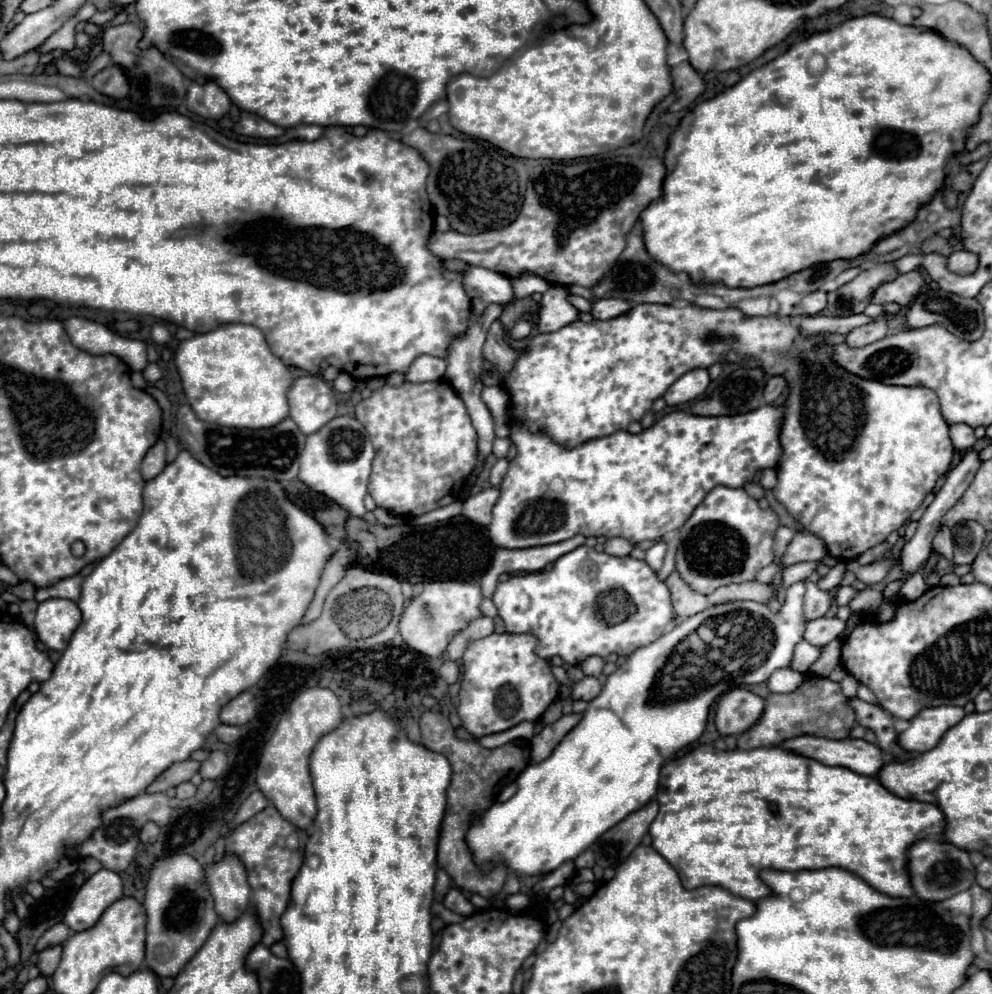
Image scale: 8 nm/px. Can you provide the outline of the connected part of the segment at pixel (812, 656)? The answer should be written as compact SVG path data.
M802 640L796 648L794 648L794 656L792 656L792 664L790 668L796 672L808 672L808 668L818 660L820 656L820 648L808 644L806 640Z

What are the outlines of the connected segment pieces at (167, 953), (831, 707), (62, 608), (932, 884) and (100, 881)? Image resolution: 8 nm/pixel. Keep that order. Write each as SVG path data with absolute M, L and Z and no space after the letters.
M174 854L154 864L146 886L146 964L158 976L176 976L200 950L212 928L218 924L214 900L208 892L204 866L188 854Z
M806 674L802 686L798 686L794 692L770 694L766 698L766 706L760 720L738 736L738 748L752 750L762 746L776 746L788 738L802 736L802 734L844 740L850 736L850 730L856 726L856 714L848 702L850 700L842 694L840 684L828 678Z
M50 598L38 604L34 630L46 648L62 652L68 646L70 636L78 628L80 620L82 620L82 614L76 602Z
M918 840L916 844L912 844L906 852L908 864L908 876L910 876L910 884L912 890L928 902L938 902L938 900L946 900L962 890L968 890L974 884L974 866L970 862L968 852L948 844L948 842L938 842L938 840Z
M100 870L78 890L64 922L70 928L88 930L118 898L122 898L122 878L112 870Z

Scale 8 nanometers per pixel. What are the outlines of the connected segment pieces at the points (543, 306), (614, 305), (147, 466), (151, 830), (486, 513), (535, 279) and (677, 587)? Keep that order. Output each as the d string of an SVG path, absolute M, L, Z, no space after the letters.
M552 286L540 300L538 330L556 332L562 326L578 320L578 310L566 300L568 290L562 286Z
M598 298L598 300L592 300L592 310L590 314L596 318L596 320L610 320L610 318L616 318L624 312L628 312L632 308L630 302L626 300L616 300L616 298Z
M158 440L142 460L144 480L152 480L154 476L158 476L164 470L164 466L166 466L166 446L162 440Z
M148 822L148 824L140 830L140 840L142 840L144 844L152 844L152 842L158 838L158 832L160 832L160 828L158 828L154 822Z
M486 488L486 490L470 496L464 502L462 514L478 526L488 526L492 520L492 508L494 508L498 496L500 496L498 488Z
M530 272L520 274L520 276L508 276L508 278L512 280L512 288L516 292L516 300L526 298L526 296L532 296L536 292L538 294L544 294L550 288L548 280L544 280L544 278L536 276L536 274L530 274Z
M672 572L666 580L668 590L670 590L670 600L672 600L672 608L676 612L678 618L688 618L694 616L698 612L702 612L704 608L708 608L708 598L694 592L688 584L684 584L684 580L680 578L678 572Z

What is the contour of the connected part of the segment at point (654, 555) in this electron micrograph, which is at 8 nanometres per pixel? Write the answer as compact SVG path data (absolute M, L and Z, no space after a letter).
M658 540L652 548L648 548L646 550L646 564L654 570L654 572L658 572L660 568L662 568L662 560L664 560L664 554L666 554L666 542L664 540Z

